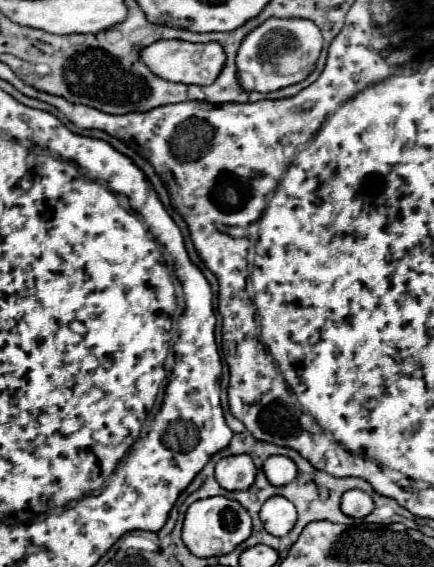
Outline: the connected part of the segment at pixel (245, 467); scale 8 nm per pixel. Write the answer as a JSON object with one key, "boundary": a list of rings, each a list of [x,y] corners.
{"boundary":[[[229,456],[221,458],[215,466],[215,478],[225,490],[247,490],[255,480],[255,466],[249,456]]]}

